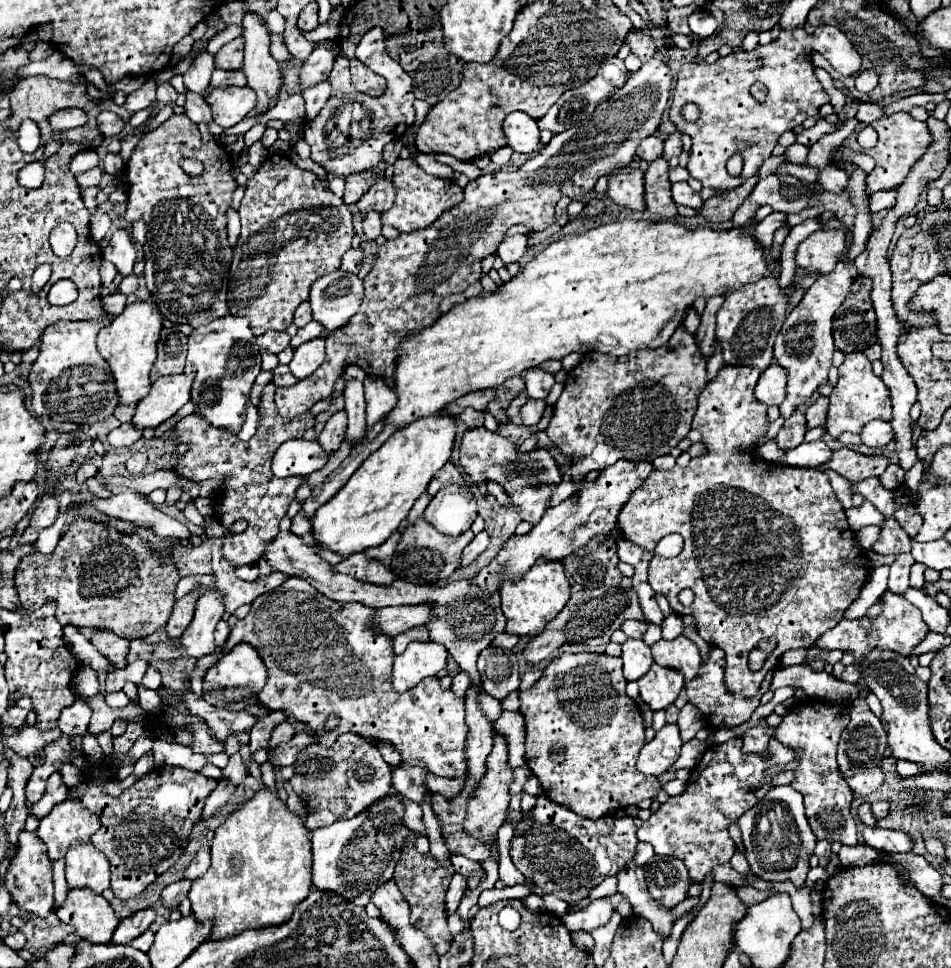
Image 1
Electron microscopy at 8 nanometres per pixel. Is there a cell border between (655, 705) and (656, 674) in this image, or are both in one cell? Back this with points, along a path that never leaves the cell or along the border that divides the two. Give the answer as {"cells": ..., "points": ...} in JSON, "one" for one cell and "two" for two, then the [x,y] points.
{"cells":"one","points":[[664,691]]}

